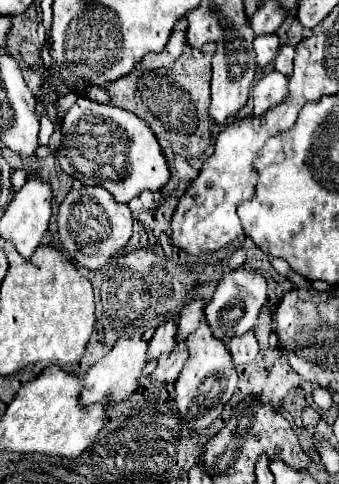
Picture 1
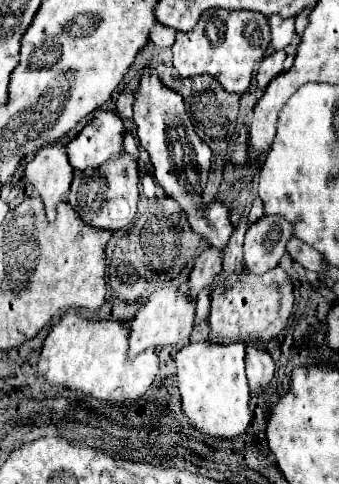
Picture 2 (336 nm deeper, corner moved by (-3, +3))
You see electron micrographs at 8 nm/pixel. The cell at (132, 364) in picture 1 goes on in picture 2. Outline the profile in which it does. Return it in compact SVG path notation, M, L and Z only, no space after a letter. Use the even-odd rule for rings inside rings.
M162 287L154 291L148 301L140 307L136 317L130 323L130 357L148 349L148 347L164 347L164 345L176 345L180 341L188 341L196 317L196 303L190 299L188 293L182 293L174 287Z

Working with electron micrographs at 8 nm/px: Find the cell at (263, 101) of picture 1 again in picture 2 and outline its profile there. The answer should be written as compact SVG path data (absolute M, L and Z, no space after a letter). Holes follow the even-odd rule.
M274 51L272 55L264 57L260 67L258 67L258 75L256 75L256 81L258 81L258 89L266 89L266 85L282 71L282 63L286 59L286 51Z

